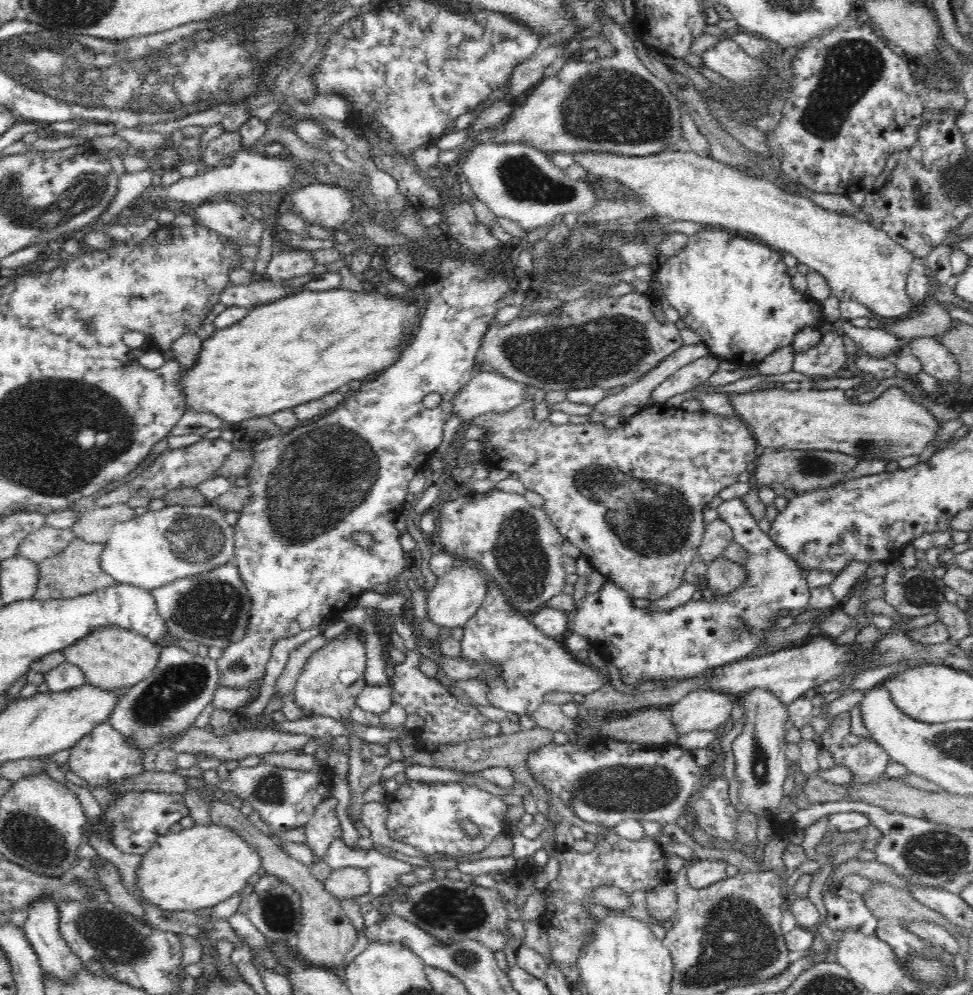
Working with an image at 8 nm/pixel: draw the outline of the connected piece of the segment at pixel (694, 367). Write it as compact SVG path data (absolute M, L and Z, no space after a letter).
M710 355L683 366L651 393L652 403L665 403L669 398L704 384L718 370L720 361L720 358L716 359Z

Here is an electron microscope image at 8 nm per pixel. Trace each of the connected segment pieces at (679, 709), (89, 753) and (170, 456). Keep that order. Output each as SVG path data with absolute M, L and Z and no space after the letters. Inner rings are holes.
M708 689L690 691L678 702L669 706L672 723L678 734L692 731L720 731L731 718L736 697Z
M106 721L96 726L90 734L71 748L67 762L69 770L78 774L82 780L86 780L90 786L106 789L106 786L120 784L126 778L140 776L143 772L142 760L144 760L142 751L126 742L124 736Z
M221 437L212 440L203 438L201 442L196 442L191 446L176 448L176 450L167 449L156 458L156 462L148 470L142 471L121 487L100 495L95 500L95 506L98 508L106 508L115 504L147 506L154 498L163 498L167 492L175 488L200 486L205 480L218 476L218 472L225 466L226 458L233 450L232 442L227 442Z

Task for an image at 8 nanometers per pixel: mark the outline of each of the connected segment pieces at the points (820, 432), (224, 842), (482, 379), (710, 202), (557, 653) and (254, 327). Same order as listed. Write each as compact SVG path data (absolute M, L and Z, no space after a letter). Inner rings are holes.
M762 385L746 394L731 394L731 402L735 414L748 426L761 451L802 450L831 451L854 456L858 461L897 462L909 456L919 456L929 448L937 433L941 430L941 422L914 402L909 394L896 386L888 388L876 400L859 403L855 398L846 398L844 390L784 390L780 385Z
M213 822L161 836L143 856L138 879L142 897L167 912L211 909L235 896L261 869L258 851L236 831Z
M484 368L475 377L472 377L466 387L462 388L462 391L456 396L453 414L458 414L462 421L466 422L474 421L490 413L508 413L523 404L527 400L529 392L534 396L537 391L537 388L512 381L500 373Z
M668 150L648 156L613 155L594 151L575 152L572 155L574 162L586 170L588 178L604 176L616 180L634 192L642 203L652 206L660 219L699 222L708 227L747 236L776 251L789 252L797 258L798 263L806 264L810 271L823 275L833 296L840 301L855 300L873 310L878 318L905 318L915 308L907 293L908 272L915 264L913 254L894 242L883 230L857 217L828 211L809 198L782 191L766 178L749 177L726 163L710 156L702 157L692 150ZM880 248L888 248L888 253L884 255Z
M488 577L488 594L484 602L471 619L463 626L463 638L461 640L461 656L470 664L490 664L500 671L500 676L489 680L484 678L483 682L488 685L486 698L491 706L501 708L506 712L531 715L542 703L548 692L570 692L570 694L590 694L600 690L605 683L604 672L590 663L578 661L560 640L544 635L535 624L532 624L529 615L512 608L508 599L493 579Z
M341 288L327 291L302 290L278 300L253 307L245 316L228 328L215 332L202 342L196 364L180 374L187 407L195 412L216 414L228 427L260 416L271 416L286 408L295 408L330 394L340 386L362 380L368 374L380 372L400 358L408 346L406 336L412 324L418 322L420 308L416 302L402 300L394 294L354 292Z

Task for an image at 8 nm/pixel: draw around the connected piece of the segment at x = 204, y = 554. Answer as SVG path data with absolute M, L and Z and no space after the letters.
M213 504L206 507L184 505L166 506L160 510L148 510L142 516L135 516L127 522L117 523L108 536L100 556L100 567L120 584L152 590L170 584L179 578L208 572L226 564L235 556L235 528L225 520L225 511Z

